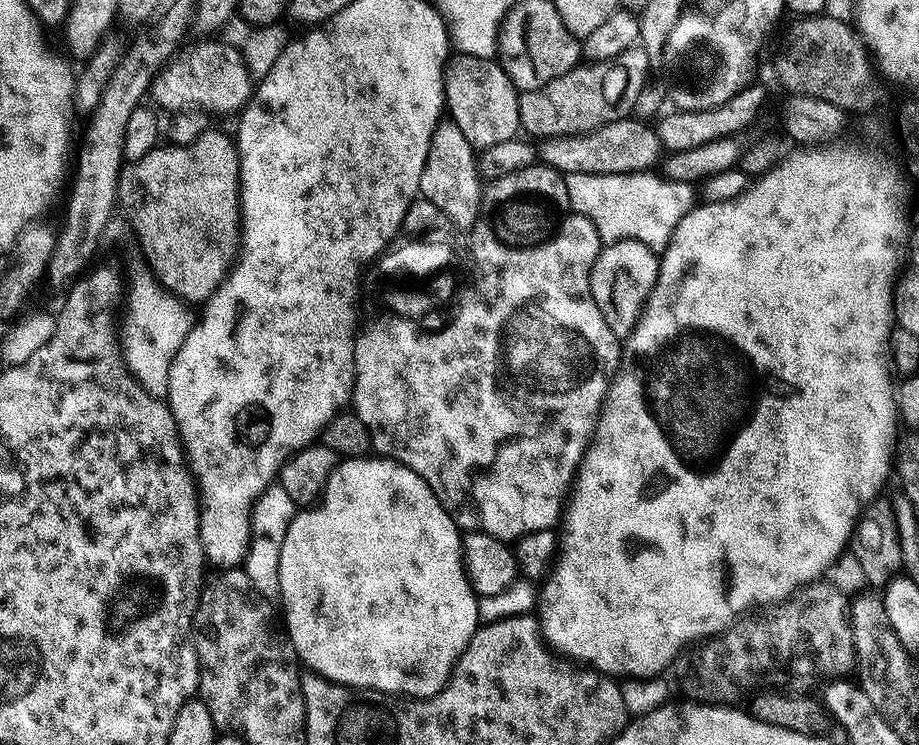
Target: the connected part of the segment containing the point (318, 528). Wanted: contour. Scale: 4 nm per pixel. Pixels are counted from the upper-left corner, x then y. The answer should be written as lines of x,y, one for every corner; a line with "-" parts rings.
375,454
341,459
330,474
324,487
324,494
318,503
297,511
290,522
290,530
286,530
286,542
282,542
278,578
279,603
284,604
282,624
296,655
300,658
301,665
318,676
324,676
336,684
347,684
350,688
373,688
375,692
399,694
404,698
436,696
452,677
452,667
456,665
456,659
464,653
482,620
480,608
476,605
478,597
472,590
471,582
468,581
467,572
464,571
461,529
456,527
451,514
442,506
434,490
430,490
428,483
418,474
414,474
414,470
396,460

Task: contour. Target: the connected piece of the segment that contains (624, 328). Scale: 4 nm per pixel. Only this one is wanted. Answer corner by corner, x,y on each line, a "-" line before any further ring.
619,240
601,247
590,274
590,288
593,292
606,292
604,298
597,297
596,304
605,309
606,326
610,326
610,330
614,330
616,336
627,338
630,333
637,331
640,314
649,303
648,295
656,285
659,273
660,262
657,253
642,242

